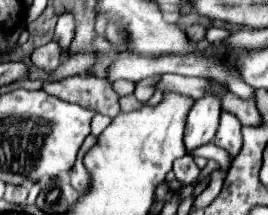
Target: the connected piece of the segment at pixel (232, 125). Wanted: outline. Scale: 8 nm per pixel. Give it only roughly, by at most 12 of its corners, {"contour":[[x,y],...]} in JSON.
{"contour":[[222,112],[214,142],[230,158],[242,148],[240,120]]}

